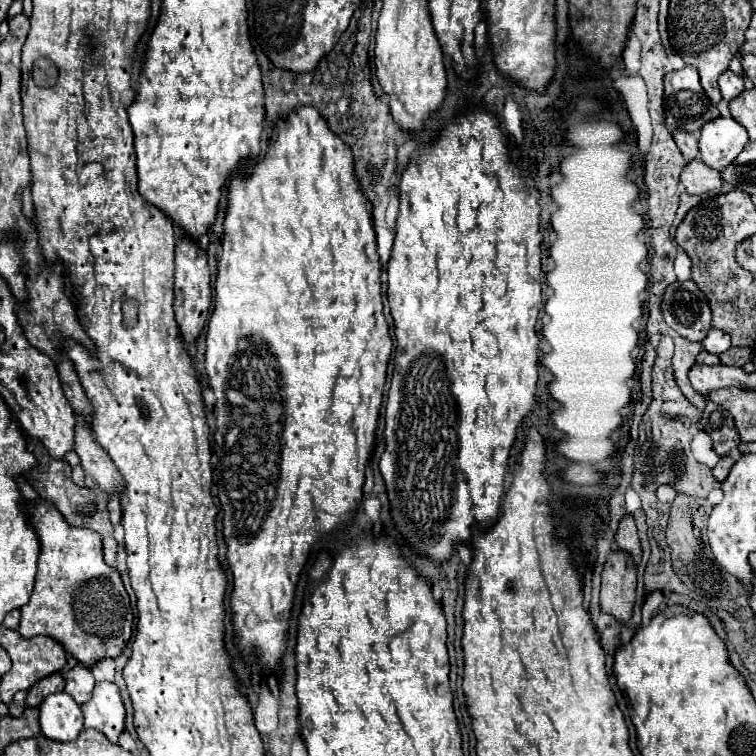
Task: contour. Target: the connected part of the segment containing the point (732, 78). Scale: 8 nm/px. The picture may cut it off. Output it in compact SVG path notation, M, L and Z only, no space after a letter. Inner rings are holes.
M725 70L725 72L719 76L719 88L721 88L723 100L731 102L735 96L739 96L739 94L745 90L743 76L739 76L739 74L733 74L731 70Z

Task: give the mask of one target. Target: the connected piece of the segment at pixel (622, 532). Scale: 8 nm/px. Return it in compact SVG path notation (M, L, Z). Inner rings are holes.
M625 514L619 522L619 530L615 534L617 546L623 546L623 550L631 552L635 560L641 558L641 546L639 546L639 536L637 536L637 526L633 520L633 514Z

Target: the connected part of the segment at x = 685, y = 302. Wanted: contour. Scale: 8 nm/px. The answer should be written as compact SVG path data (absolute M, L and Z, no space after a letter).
M693 280L671 284L663 296L661 310L665 322L683 338L703 342L711 328L711 308Z

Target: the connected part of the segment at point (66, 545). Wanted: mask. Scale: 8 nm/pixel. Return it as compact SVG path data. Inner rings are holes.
M27 500L23 504L23 514L29 518L31 528L35 530L41 554L39 554L39 572L35 578L35 588L31 600L21 608L19 634L23 638L33 636L51 636L55 638L69 654L73 654L79 662L91 666L101 658L113 658L123 652L131 634L133 634L133 610L129 604L129 594L121 582L121 576L115 568L103 562L103 544L99 534L85 528L75 528L65 522L63 514L47 500Z

